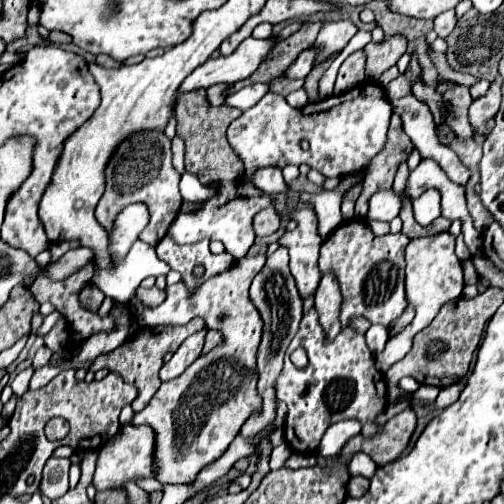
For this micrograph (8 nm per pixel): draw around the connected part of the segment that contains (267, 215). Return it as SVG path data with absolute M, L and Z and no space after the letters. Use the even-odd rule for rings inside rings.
M266 207L254 217L254 233L258 237L264 237L264 235L278 231L278 227L280 227L280 217L274 207Z

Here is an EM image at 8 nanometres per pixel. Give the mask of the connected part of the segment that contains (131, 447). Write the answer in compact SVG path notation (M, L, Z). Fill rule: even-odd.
M126 425L122 427L106 445L102 445L96 461L96 473L92 485L96 491L108 489L122 489L132 479L152 477L156 479L156 465L154 465L154 431L148 425Z

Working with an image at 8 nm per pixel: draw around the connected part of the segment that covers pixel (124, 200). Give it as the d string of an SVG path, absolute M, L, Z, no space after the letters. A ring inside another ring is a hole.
M148 131L130 137L116 149L114 157L106 167L106 191L96 207L98 223L110 231L112 221L122 207L126 207L128 203L144 201L150 207L150 223L142 231L140 239L156 247L158 241L166 235L170 223L174 221L182 205L182 197L178 193L178 177L180 175L172 167L170 139L166 139L164 133Z

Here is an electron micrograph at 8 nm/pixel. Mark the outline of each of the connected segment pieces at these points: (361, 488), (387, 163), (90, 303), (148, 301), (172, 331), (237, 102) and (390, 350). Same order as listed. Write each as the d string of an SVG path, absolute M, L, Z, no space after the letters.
M350 477L348 481L348 491L352 493L352 497L362 497L368 489L368 479L364 477Z
M392 115L390 129L388 129L388 143L372 159L372 163L368 165L368 169L364 173L362 193L360 193L358 201L356 201L356 217L362 217L362 219L366 217L368 201L370 201L370 197L374 193L392 187L392 179L396 175L398 165L406 163L412 149L414 149L414 145L410 143L410 139L406 137L406 133L402 129L402 119Z
M88 283L88 285L84 285L84 289L80 293L80 301L82 301L82 307L84 309L98 311L100 305L102 305L102 301L104 301L104 293L96 285Z
M138 287L138 289L136 289L136 297L138 297L146 307L156 307L158 303L162 303L162 301L164 301L164 293L166 293L166 291L160 291L158 287L152 287L152 289Z
M200 317L192 319L188 325L184 327L152 327L152 329L140 329L134 337L130 337L124 345L120 345L118 349L114 349L108 355L100 355L92 361L90 371L98 371L100 367L106 367L110 373L120 375L126 383L134 385L138 389L138 397L136 401L132 401L132 409L134 411L142 411L148 401L152 399L152 395L156 393L160 387L161 380L159 371L164 364L163 357L168 351L176 351L180 347L180 343L190 337L194 331L198 331L200 327L204 327L204 321Z
M254 83L254 85L246 85L242 87L240 91L228 95L226 103L232 105L232 107L238 107L238 109L250 109L252 105L256 105L260 101L262 95L266 95L268 91L268 85L266 83Z
M448 231L430 235L430 237L414 237L410 239L406 247L406 299L408 305L414 305L414 319L406 329L396 333L394 337L388 339L386 349L376 355L376 367L386 373L388 367L396 361L400 361L412 347L412 339L418 331L430 325L430 321L436 317L438 309L442 307L444 301L458 299L464 289L464 275L462 275L462 261L454 253L454 241L456 237Z

